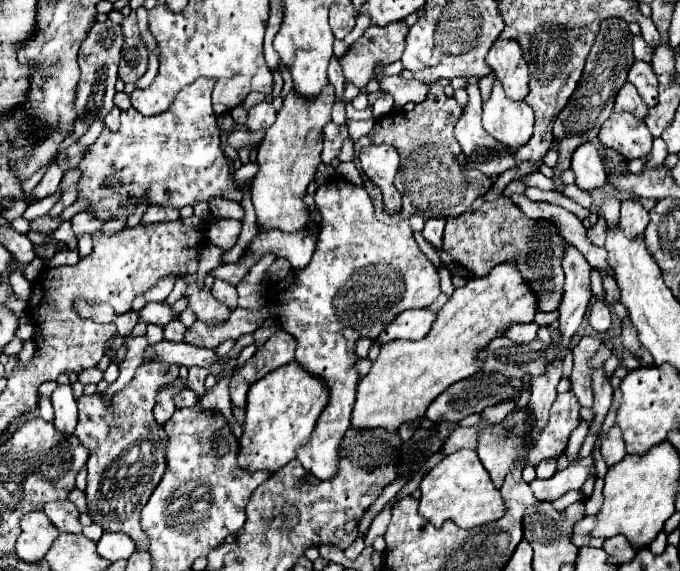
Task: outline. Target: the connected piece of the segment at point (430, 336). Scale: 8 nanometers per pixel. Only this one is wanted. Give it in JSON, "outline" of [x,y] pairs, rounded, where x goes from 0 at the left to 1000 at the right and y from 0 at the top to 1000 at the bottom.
{"outline":[[[754,461],[731,464],[707,489],[690,489],[684,503],[669,506],[622,594],[575,597],[560,608],[546,650],[528,660],[516,748],[581,758],[593,741],[622,730],[631,706],[660,674],[704,650],[701,615],[713,608],[713,601],[740,587],[743,569],[754,562],[778,566],[784,552],[784,517],[778,517],[778,503],[772,503]]]}

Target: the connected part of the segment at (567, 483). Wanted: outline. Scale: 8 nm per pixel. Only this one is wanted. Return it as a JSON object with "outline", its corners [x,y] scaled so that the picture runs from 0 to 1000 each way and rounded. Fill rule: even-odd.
{"outline":[[[869,800],[840,811],[834,821],[819,825],[813,835],[807,835],[801,842],[784,839],[778,846],[778,853],[784,856],[784,863],[793,877],[816,877],[840,856],[854,856],[854,849],[860,846],[866,828],[875,828],[875,814],[872,814]]]}

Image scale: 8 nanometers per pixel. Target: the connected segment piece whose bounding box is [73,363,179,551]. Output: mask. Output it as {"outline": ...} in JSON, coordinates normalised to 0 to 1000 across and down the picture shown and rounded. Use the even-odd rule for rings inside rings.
{"outline":[[[210,636],[204,639],[199,660],[184,674],[184,681],[172,685],[160,702],[149,688],[116,695],[116,741],[110,748],[110,765],[119,769],[119,776],[131,786],[131,807],[128,807],[128,881],[131,881],[131,902],[137,916],[149,919],[151,930],[178,930],[190,937],[199,947],[199,965],[216,965],[219,944],[216,933],[207,923],[207,891],[216,881],[219,867],[228,860],[231,846],[243,832],[243,776],[246,762],[237,741],[225,730],[228,695],[234,681],[263,660],[263,643],[254,643],[249,636]]]}

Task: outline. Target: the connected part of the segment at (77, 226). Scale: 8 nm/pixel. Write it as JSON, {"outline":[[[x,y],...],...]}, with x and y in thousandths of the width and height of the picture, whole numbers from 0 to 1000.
{"outline":[[[119,370],[104,384],[104,401],[110,408],[110,415],[122,412],[122,408],[140,408],[151,391],[143,391],[143,384],[137,384],[137,377],[131,377],[131,370]]]}

